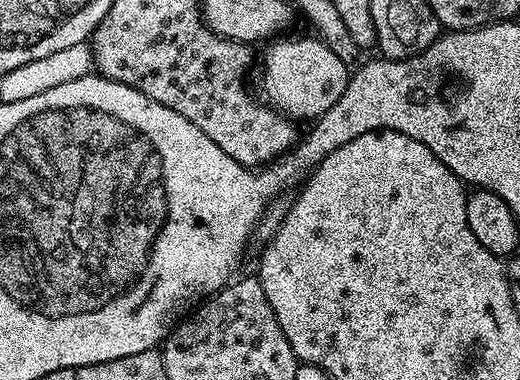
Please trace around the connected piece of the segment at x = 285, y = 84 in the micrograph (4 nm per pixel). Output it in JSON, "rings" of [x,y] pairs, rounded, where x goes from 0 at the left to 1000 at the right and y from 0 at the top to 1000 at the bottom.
{"rings":[[[575,95],[569,105],[529,100],[519,108],[521,129],[513,137],[513,242],[521,250],[519,271],[529,292],[569,318],[604,318],[656,247],[663,247],[663,226],[671,197],[671,171],[656,163],[625,108],[598,95]]]}

